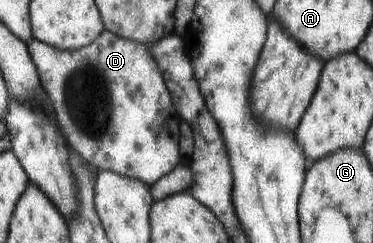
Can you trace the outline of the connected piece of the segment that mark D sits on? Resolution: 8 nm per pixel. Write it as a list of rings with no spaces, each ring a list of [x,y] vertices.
[[[105,29],[94,43],[74,51],[62,51],[34,38],[27,46],[40,75],[40,85],[52,101],[56,121],[66,141],[78,153],[82,153],[80,157],[86,163],[96,170],[111,171],[122,177],[138,179],[149,186],[180,163],[180,115],[174,109],[162,71],[158,69],[158,63],[154,61],[148,44],[122,39]]]

